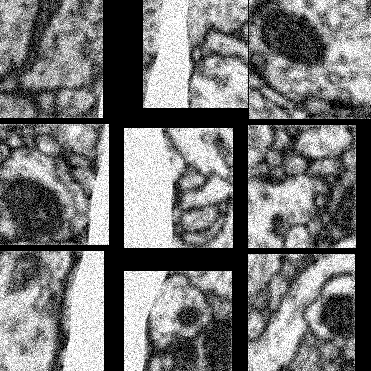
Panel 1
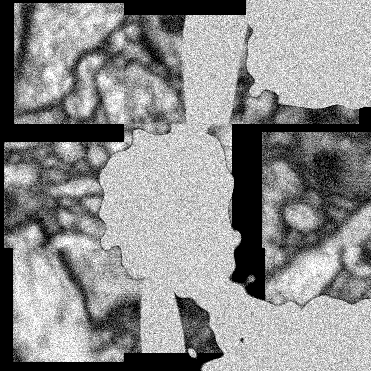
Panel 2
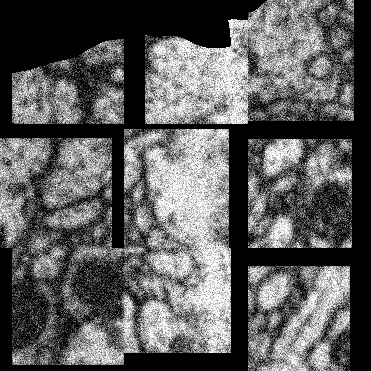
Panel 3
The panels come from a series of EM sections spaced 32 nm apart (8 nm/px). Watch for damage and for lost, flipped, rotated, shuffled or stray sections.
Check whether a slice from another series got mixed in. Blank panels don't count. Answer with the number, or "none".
none

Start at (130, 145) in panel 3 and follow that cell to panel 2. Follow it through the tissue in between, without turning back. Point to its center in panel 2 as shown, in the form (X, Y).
(81, 103)

